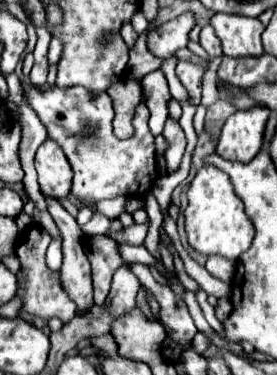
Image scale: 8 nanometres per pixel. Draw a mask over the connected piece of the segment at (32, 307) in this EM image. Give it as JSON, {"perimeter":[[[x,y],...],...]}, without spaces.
{"perimeter":[[[33,226],[27,230],[27,236],[23,238],[21,246],[19,246],[19,260],[21,260],[21,272],[19,274],[25,274],[27,278],[27,288],[21,290],[19,288],[19,294],[23,298],[23,312],[27,314],[33,314],[33,316],[39,316],[39,318],[51,318],[51,316],[57,316],[63,320],[63,324],[67,324],[75,312],[77,312],[77,306],[75,302],[71,302],[71,298],[65,296],[65,290],[61,286],[59,271],[52,273],[46,265],[46,250],[48,248],[48,234],[41,228],[41,232]]]}

